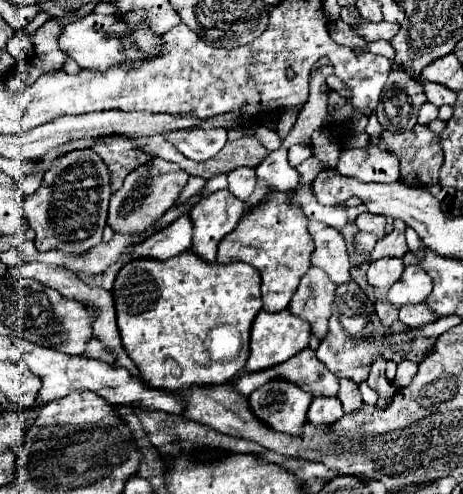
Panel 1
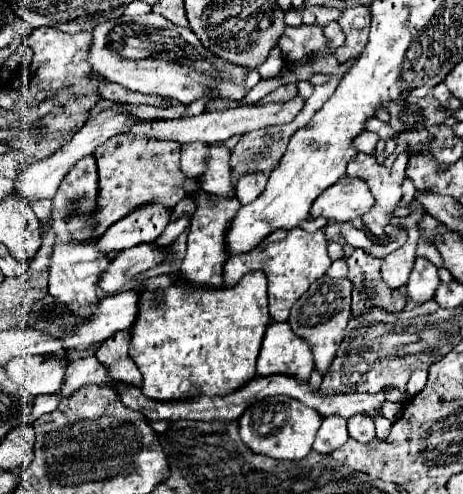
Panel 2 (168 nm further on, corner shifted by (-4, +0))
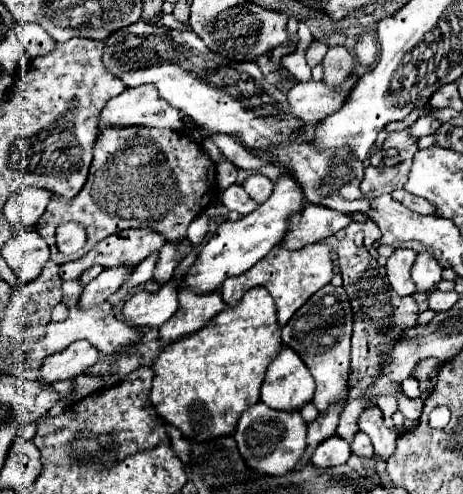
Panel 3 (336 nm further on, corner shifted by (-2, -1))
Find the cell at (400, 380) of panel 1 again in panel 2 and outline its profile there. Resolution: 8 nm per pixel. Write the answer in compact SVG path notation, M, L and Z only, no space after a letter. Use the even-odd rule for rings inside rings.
M415 370L415 374L411 374L411 378L407 382L407 394L411 396L411 394L421 392L425 382L427 382L427 370Z

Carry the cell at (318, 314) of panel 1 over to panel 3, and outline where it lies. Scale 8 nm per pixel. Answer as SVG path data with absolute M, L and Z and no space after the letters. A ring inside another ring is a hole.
M327 285L319 289L283 327L283 343L303 359L317 383L313 405L319 413L327 411L333 403L343 403L347 399L351 325L353 313L345 289Z

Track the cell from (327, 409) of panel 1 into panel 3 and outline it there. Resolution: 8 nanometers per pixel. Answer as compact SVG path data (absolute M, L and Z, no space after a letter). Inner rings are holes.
M333 435L333 437L329 437L327 441L323 441L315 449L311 463L313 463L313 467L317 467L317 471L323 471L323 469L347 463L349 457L351 457L349 443L343 441L341 437L337 437L337 435Z

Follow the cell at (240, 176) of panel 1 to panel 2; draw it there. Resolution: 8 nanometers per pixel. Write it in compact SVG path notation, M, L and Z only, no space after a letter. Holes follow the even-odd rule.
M261 172L245 174L235 184L235 196L239 198L241 204L249 204L265 190L265 184L267 184L265 174L261 174Z

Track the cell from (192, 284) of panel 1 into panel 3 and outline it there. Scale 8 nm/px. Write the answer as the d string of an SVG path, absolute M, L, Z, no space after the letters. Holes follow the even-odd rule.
M253 287L243 295L239 305L227 307L225 311L215 315L207 327L161 349L153 365L155 379L151 403L165 423L177 427L183 437L197 443L219 439L221 435L233 435L241 413L259 401L259 389L265 379L265 371L281 349L281 325L277 323L277 307L273 303L273 297L269 295L269 291L265 291L265 287Z

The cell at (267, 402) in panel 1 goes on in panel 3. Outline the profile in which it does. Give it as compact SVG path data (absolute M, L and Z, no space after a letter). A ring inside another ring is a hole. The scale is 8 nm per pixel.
M257 403L249 407L245 415L241 415L235 431L235 441L241 457L245 459L247 467L251 467L251 471L259 475L285 475L285 471L291 471L305 453L305 435L307 423L303 421L301 413L273 411L265 407L265 403Z

